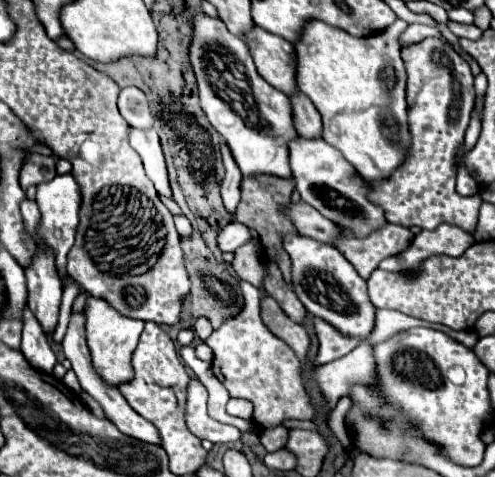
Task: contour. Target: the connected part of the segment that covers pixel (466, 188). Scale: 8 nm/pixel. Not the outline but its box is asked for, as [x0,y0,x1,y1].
[456,166,479,196]

